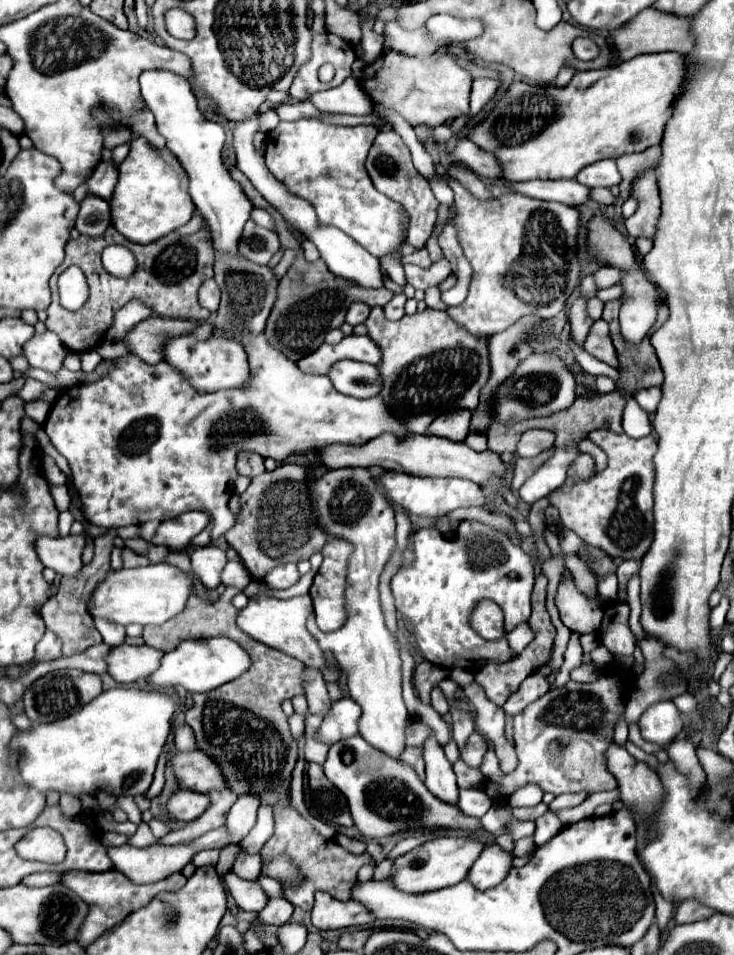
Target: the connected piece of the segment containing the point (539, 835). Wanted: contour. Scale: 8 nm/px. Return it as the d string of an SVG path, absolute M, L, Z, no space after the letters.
M547 810L543 816L539 816L535 820L537 828L535 828L535 834L533 834L533 840L535 840L535 846L543 846L547 844L547 840L551 840L555 834L561 832L563 824L559 822L559 818L555 816L555 812Z

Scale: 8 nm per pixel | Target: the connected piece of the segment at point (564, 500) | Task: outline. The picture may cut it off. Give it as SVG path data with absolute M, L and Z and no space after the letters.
M595 430L589 436L597 446L601 446L607 452L607 468L589 480L573 482L571 490L567 492L561 488L553 490L547 496L549 504L559 510L565 528L573 530L587 544L605 550L613 558L643 558L653 540L653 454L657 452L657 438L655 434L643 438L629 438L627 434L613 434L605 430Z

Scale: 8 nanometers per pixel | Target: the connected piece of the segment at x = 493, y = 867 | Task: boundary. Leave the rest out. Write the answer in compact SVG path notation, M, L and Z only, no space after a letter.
M499 844L493 846L485 846L481 856L475 860L475 864L471 866L467 880L479 888L479 890L487 890L497 886L507 872L511 870L511 860L513 856L507 854Z

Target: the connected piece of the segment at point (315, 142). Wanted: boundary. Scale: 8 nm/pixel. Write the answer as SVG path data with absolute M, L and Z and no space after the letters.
M297 120L297 122L279 122L275 130L267 134L267 150L265 150L265 164L271 170L271 174L281 180L287 190L307 202L317 212L319 224L323 226L335 226L343 230L347 236L351 236L355 242L359 242L367 252L381 258L387 252L391 252L399 244L401 236L401 212L403 206L389 200L381 192L375 190L367 170L365 170L365 158L367 152L377 136L375 126L329 126L321 120Z

